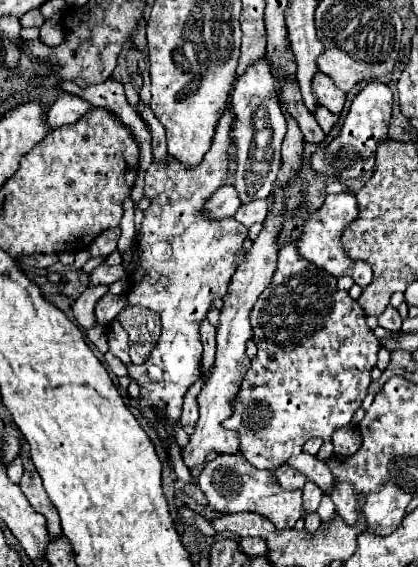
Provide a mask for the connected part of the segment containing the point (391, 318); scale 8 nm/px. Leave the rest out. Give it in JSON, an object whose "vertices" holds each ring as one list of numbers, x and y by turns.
{"vertices":[[387,306,385,312,379,316,379,326,385,328,385,330,391,330,391,332,399,332,401,330,401,316,397,312,397,308,393,306]]}

